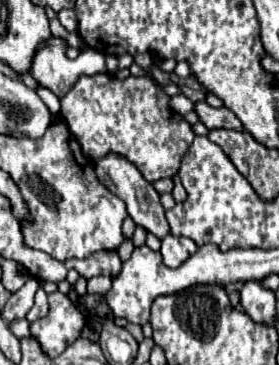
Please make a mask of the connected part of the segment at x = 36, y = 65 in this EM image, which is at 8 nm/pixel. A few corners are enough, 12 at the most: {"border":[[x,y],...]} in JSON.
{"border":[[65,40],[39,44],[31,76],[63,96],[83,74],[107,72],[93,48],[69,60]]}

